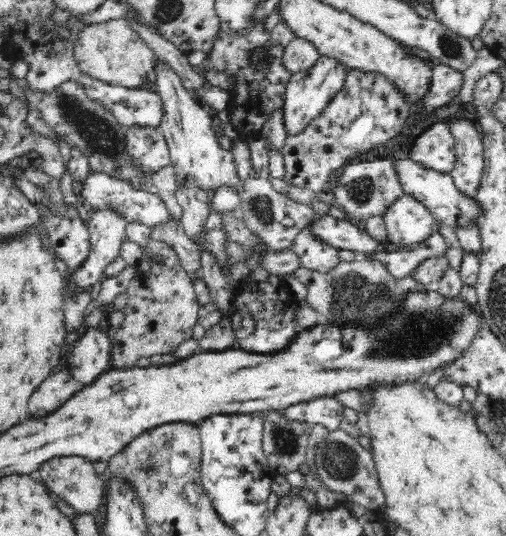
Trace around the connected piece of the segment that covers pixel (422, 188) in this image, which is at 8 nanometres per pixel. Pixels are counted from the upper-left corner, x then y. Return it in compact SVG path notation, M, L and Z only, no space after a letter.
M408 157L400 159L398 170L403 191L420 200L420 203L423 203L432 212L438 227L446 225L446 227L452 227L456 231L464 227L479 225L480 215L483 214L480 200L460 190L450 174L428 169Z

